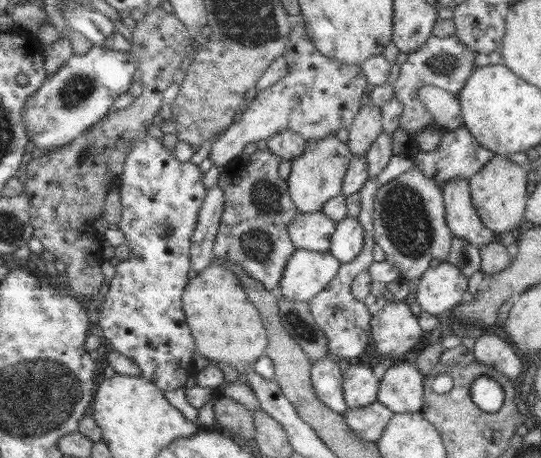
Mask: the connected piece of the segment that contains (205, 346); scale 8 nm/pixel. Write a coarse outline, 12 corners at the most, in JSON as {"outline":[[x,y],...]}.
{"outline":[[211,264],[182,298],[196,350],[243,377],[266,328],[237,275]]}

